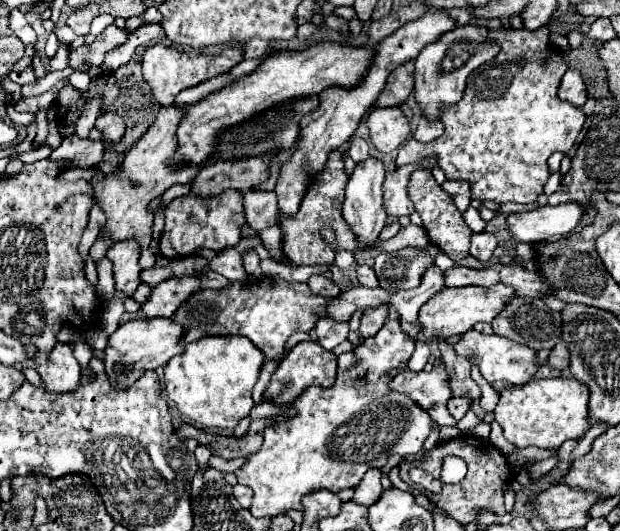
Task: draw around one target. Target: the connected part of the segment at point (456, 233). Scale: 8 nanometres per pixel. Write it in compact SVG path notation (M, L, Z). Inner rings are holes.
M415 170L409 186L407 186L407 194L409 200L413 202L415 210L419 212L421 220L423 220L423 228L427 230L429 240L451 258L455 262L463 260L469 256L469 238L471 238L471 228L465 224L463 214L457 210L457 206L453 204L453 198L435 182L433 174L429 170Z

